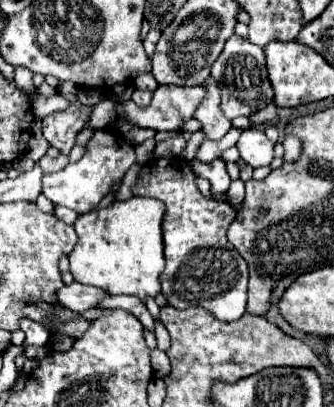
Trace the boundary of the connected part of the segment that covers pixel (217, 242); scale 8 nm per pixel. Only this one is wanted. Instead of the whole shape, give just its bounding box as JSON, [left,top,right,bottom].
[132,159,248,321]

